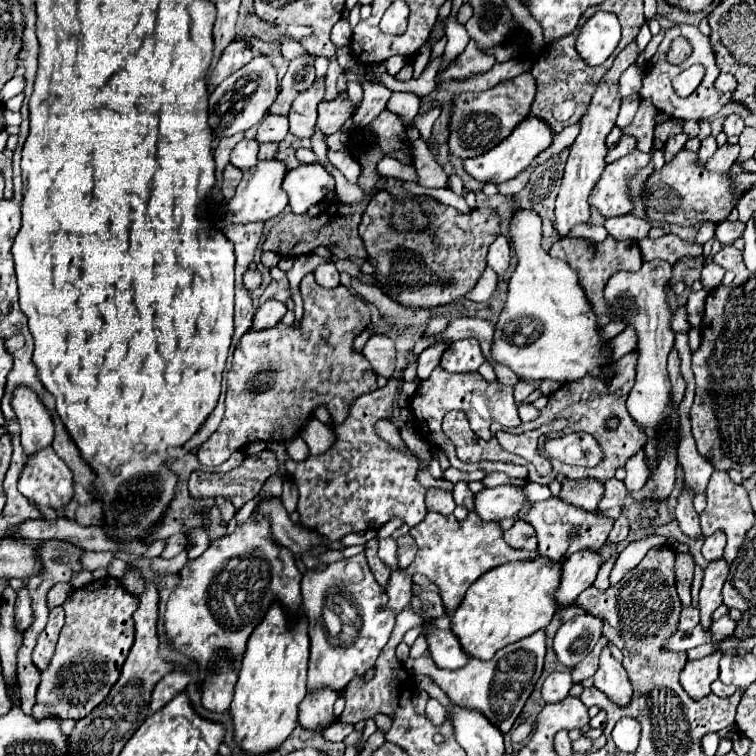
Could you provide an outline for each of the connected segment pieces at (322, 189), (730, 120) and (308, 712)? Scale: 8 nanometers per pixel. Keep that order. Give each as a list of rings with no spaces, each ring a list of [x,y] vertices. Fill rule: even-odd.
[[[304,164],[304,166],[292,168],[286,172],[282,182],[282,190],[288,194],[288,206],[292,208],[294,214],[304,214],[310,206],[320,202],[332,188],[334,188],[334,178],[320,164]]]
[[[730,114],[726,120],[724,120],[724,132],[728,136],[734,136],[734,134],[742,134],[744,130],[744,120],[736,114]]]
[[[322,688],[322,692],[314,692],[314,696],[306,696],[298,704],[298,722],[308,730],[316,730],[318,726],[330,726],[334,722],[334,702],[338,692],[330,692],[330,688]]]

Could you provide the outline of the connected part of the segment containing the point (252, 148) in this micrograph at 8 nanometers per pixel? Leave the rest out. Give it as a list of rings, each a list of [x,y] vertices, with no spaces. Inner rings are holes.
[[[244,138],[234,146],[234,150],[230,154],[230,164],[234,164],[236,168],[240,168],[242,172],[246,172],[246,170],[250,170],[258,162],[258,151],[259,144],[256,140],[247,140]]]

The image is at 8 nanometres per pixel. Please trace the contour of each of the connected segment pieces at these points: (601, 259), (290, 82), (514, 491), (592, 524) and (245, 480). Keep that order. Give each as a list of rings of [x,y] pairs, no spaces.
[[[608,236],[604,242],[594,242],[594,248],[590,248],[590,242],[586,242],[584,238],[560,238],[558,242],[552,244],[548,254],[554,256],[554,258],[566,260],[578,272],[580,285],[584,288],[590,304],[594,306],[594,310],[598,314],[598,324],[600,326],[606,326],[610,322],[610,310],[608,310],[608,304],[604,300],[604,286],[610,280],[610,276],[616,274],[618,270],[636,272],[642,266],[642,256],[640,256],[638,242],[636,240],[620,242],[612,236]]]
[[[302,56],[296,60],[290,60],[288,64],[288,72],[282,78],[282,90],[276,98],[276,102],[272,104],[270,112],[272,114],[282,114],[286,116],[290,110],[292,100],[306,88],[312,86],[312,82],[316,80],[316,72],[314,72],[314,56]]]
[[[496,486],[496,488],[484,488],[476,494],[476,514],[482,520],[502,520],[516,516],[520,508],[526,502],[526,494],[520,488],[514,486]]]
[[[556,498],[532,504],[528,508],[524,520],[528,524],[532,524],[536,530],[540,554],[550,558],[556,564],[564,562],[566,556],[572,556],[574,552],[580,552],[580,550],[592,550],[592,552],[600,550],[602,544],[606,542],[610,526],[612,526],[612,518],[586,512],[582,508],[574,508],[574,506],[570,506],[562,500],[556,500]]]
[[[264,450],[264,452],[256,454],[256,456],[248,456],[248,458],[244,460],[244,464],[240,464],[238,468],[234,468],[234,470],[230,470],[230,472],[226,472],[226,474],[208,474],[208,472],[202,472],[202,470],[192,472],[188,486],[190,486],[190,494],[192,494],[194,498],[202,498],[202,496],[210,496],[210,498],[214,498],[214,496],[226,496],[226,498],[232,500],[232,504],[234,504],[236,508],[240,508],[240,506],[244,506],[248,500],[252,500],[252,498],[258,496],[258,492],[260,492],[260,488],[264,486],[264,482],[266,482],[272,474],[276,474],[276,470],[278,470],[278,460],[276,460],[276,456],[274,456],[270,450]]]

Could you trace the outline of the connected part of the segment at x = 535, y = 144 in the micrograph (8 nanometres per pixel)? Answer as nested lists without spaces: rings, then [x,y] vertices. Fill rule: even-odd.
[[[528,116],[514,132],[512,136],[508,136],[502,144],[498,144],[496,148],[492,148],[490,152],[482,154],[482,156],[476,156],[476,158],[470,158],[464,162],[464,168],[466,172],[476,178],[478,182],[494,182],[494,184],[502,184],[510,178],[514,178],[518,172],[522,172],[542,150],[546,150],[550,144],[552,144],[552,130],[538,118],[534,116]]]

